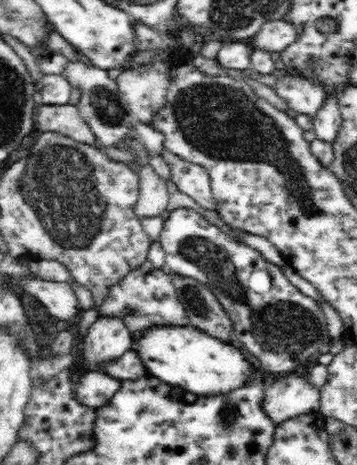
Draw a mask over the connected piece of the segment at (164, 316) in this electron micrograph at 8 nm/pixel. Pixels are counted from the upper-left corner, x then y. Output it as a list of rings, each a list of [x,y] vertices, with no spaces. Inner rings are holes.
[[[148,260],[125,274],[116,284],[110,285],[99,308],[102,315],[124,320],[124,324],[130,329],[131,340],[140,337],[140,332],[144,332],[144,328],[150,328],[152,324],[190,325],[191,321],[176,293],[172,274],[163,268],[158,269]]]

